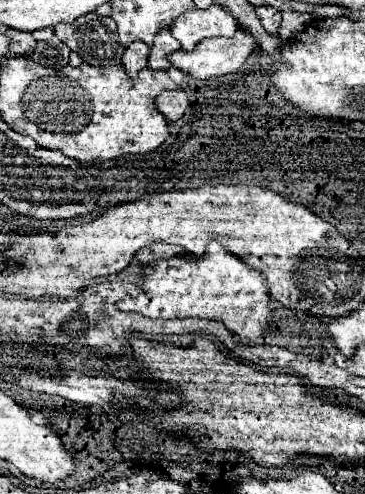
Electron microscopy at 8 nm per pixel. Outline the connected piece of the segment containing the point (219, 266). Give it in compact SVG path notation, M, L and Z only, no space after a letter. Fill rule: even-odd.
M217 241L209 243L207 253L203 259L195 259L195 257L173 257L173 259L159 259L159 261L151 261L147 263L149 269L153 273L143 273L143 279L137 283L141 287L141 295L139 297L125 297L117 303L117 307L121 311L135 311L141 313L145 317L161 317L161 319L175 319L175 317L201 317L201 319L215 319L221 321L233 335L249 339L253 343L257 343L267 327L267 323L271 321L271 307L269 307L269 291L265 285L265 275L261 275L259 271L251 269L249 265L245 265L241 259L233 257L231 253L227 253Z

